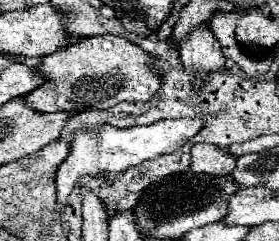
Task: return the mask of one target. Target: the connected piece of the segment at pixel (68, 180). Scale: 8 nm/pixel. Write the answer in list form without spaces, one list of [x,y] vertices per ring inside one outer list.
[[[168,119],[156,121],[146,127],[128,127],[118,129],[112,125],[98,125],[94,129],[78,129],[70,141],[68,157],[56,169],[56,209],[62,211],[74,187],[80,185],[80,177],[84,175],[102,175],[106,181],[114,181],[114,177],[130,167],[138,167],[142,161],[174,153],[186,141],[190,141],[202,129],[200,119]]]

